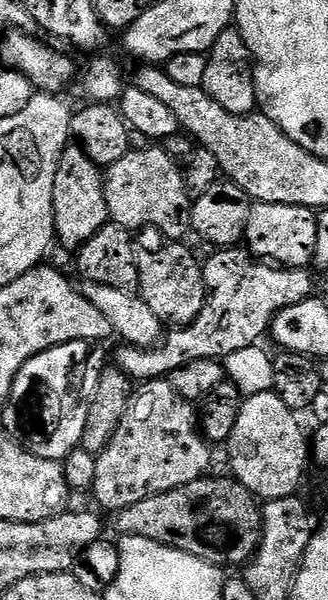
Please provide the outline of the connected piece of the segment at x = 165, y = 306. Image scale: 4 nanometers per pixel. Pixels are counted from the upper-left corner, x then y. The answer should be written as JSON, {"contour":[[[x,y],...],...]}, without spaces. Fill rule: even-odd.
{"contour":[[[164,244],[160,251],[140,267],[140,297],[166,324],[190,326],[207,305],[208,289],[201,259],[196,259],[184,244]]]}

